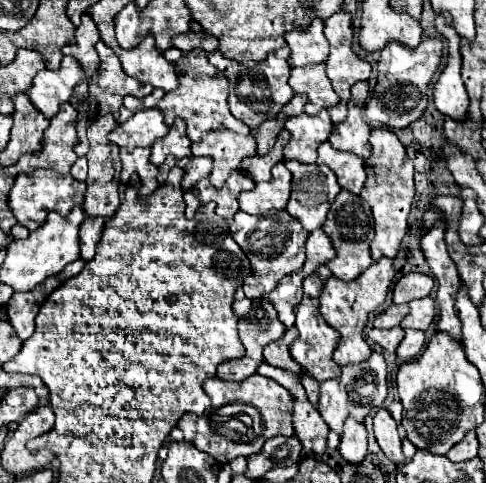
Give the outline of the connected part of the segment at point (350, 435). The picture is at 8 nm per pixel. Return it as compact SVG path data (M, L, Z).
M355 419L345 421L345 431L341 437L339 453L341 453L343 461L349 465L363 463L363 459L367 455L367 431Z

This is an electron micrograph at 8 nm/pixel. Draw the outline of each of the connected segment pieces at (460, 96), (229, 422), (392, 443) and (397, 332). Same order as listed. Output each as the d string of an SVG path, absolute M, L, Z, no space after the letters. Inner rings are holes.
M443 15L435 17L435 29L439 35L447 39L449 57L447 57L447 67L443 69L441 77L433 85L433 101L443 115L455 121L463 121L467 117L469 97L461 79L461 53L459 53L461 37L449 23L449 17Z
M257 373L241 383L221 381L221 379L213 377L203 383L203 391L211 399L209 411L201 417L183 415L177 423L177 427L181 429L185 441L189 441L197 449L213 455L219 463L221 463L221 459L231 461L239 455L249 457L249 455L261 451L263 443L271 437L277 437L277 435L291 437L293 435L291 395L285 387L281 387L273 379L261 377Z
M379 409L373 417L373 429L375 429L375 437L379 447L383 449L383 453L397 465L401 465L405 461L403 453L401 453L401 437L397 431L397 423L395 419L389 415L389 411Z
M373 327L371 331L367 331L367 337L373 343L381 345L385 351L395 353L399 343L401 343L401 339L403 339L403 329L401 327L393 327L393 329L375 329Z

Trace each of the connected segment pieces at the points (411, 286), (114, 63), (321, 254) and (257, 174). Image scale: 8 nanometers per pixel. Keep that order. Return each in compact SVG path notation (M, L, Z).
M407 273L403 275L395 289L393 289L393 303L401 305L401 303L409 303L413 299L423 299L429 297L433 291L433 277L423 275L423 273Z
M103 41L97 43L97 53L101 57L101 67L99 73L89 79L89 103L97 109L99 115L111 113L113 117L117 117L125 95L145 97L153 91L153 86L139 83L133 77L125 75L121 61Z
M317 229L309 235L307 243L305 243L305 251L307 251L307 261L303 265L303 269L299 273L295 273L295 277L291 281L297 286L298 291L302 293L303 281L309 273L313 273L313 269L317 265L323 265L327 261L331 261L335 257L331 239L323 233L323 229Z
M281 131L279 137L277 137L277 143L273 145L273 149L271 149L267 155L263 155L263 157L255 155L255 157L243 159L239 171L241 171L243 175L249 175L249 179L253 179L255 183L259 183L259 181L269 181L269 179L271 179L271 167L283 159L283 147L285 147L285 143L289 141L289 137L291 137L291 135L289 135L287 131Z

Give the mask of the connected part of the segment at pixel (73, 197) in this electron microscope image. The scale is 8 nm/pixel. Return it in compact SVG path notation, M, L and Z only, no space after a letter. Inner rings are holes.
M37 169L31 175L17 175L15 185L9 193L9 207L21 225L25 225L29 231L35 231L37 227L41 227L41 223L45 223L51 211L67 215L75 205L81 205L83 199L85 199L85 183L77 181L70 173L57 175L55 171L49 169Z

